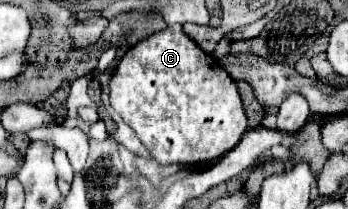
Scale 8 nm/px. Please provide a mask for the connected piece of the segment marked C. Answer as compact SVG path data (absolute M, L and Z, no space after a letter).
M171 26L153 36L141 40L125 52L117 64L111 80L111 106L129 124L149 154L161 164L203 164L219 160L229 148L235 148L237 140L247 130L247 118L237 92L235 80L221 68L221 64L203 52L181 26Z

